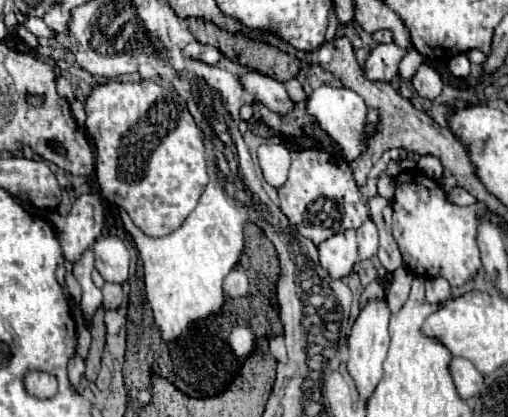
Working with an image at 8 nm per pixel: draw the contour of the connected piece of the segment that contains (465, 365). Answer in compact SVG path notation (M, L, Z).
M452 358L450 370L452 370L454 384L456 384L456 390L462 400L468 400L468 398L480 394L480 390L484 386L484 376L474 368L474 364L470 360Z

